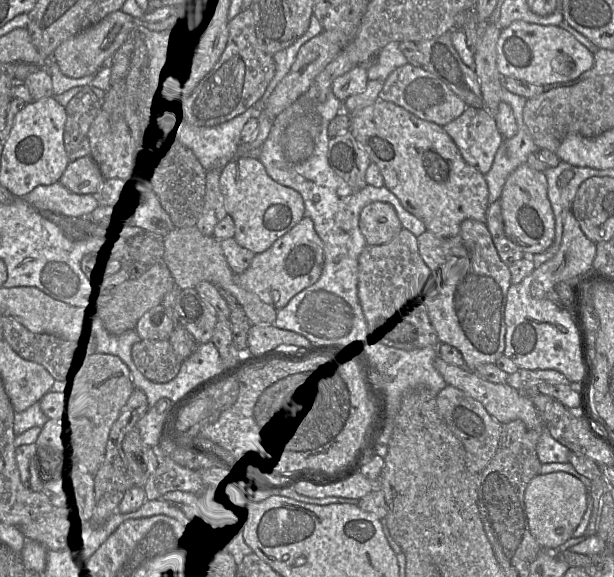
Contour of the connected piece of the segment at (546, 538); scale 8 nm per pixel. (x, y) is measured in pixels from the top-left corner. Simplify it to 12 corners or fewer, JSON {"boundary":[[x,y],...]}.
{"boundary":[[567,472],[525,489],[531,534],[543,550],[572,538],[587,491]]}

